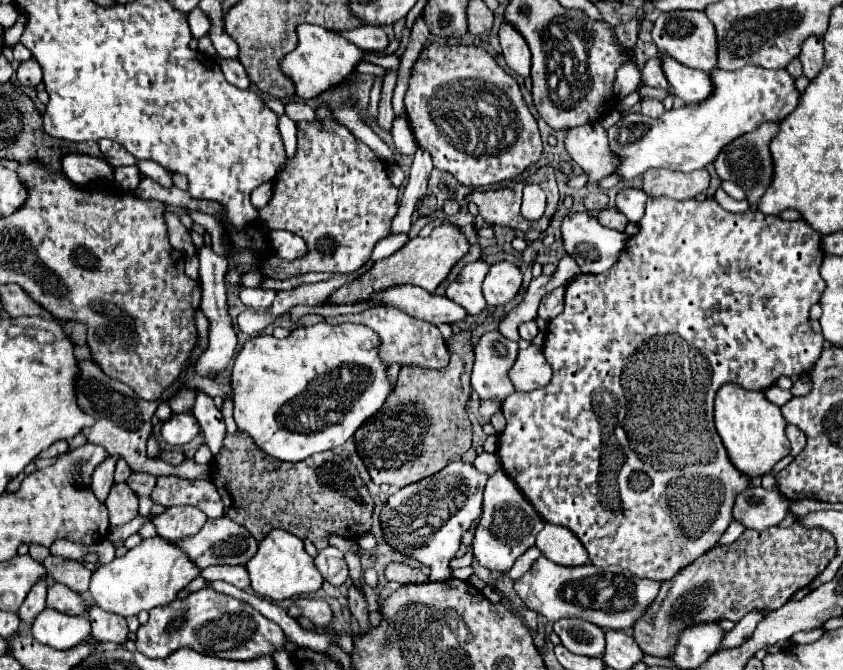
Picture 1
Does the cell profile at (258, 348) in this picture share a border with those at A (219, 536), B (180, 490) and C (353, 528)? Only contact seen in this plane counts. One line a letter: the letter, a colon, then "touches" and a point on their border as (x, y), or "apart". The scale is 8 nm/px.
A: apart
B: apart
C: touches (276, 457)

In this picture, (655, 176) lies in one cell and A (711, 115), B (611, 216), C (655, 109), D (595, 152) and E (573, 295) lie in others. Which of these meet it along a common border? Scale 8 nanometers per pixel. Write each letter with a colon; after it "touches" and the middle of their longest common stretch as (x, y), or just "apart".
A: touches (672, 170)
B: apart
C: apart
D: apart
E: touches (671, 198)

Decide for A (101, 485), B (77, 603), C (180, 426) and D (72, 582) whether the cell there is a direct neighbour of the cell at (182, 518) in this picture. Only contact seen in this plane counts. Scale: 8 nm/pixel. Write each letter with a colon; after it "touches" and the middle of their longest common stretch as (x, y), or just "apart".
A: apart
B: apart
C: apart
D: apart

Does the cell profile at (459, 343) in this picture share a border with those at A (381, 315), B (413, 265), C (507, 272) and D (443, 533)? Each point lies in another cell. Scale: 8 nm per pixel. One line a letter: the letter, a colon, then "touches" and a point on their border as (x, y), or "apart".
A: touches (425, 367)
B: apart
C: apart
D: touches (428, 475)

